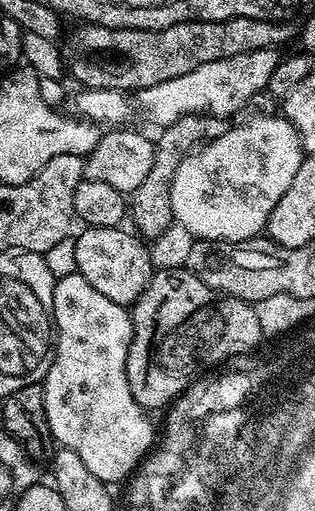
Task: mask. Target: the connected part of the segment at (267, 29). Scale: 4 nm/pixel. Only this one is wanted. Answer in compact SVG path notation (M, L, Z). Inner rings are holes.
M235 17L223 21L187 21L171 25L171 29L148 31L147 29L107 29L94 23L77 25L73 32L63 39L63 58L67 64L68 74L74 75L81 82L82 88L102 87L126 93L136 93L145 87L154 87L163 81L175 81L199 65L210 61L223 61L223 57L239 57L239 53L251 53L255 49L281 49L284 43L298 38L298 24L276 19L255 20L251 17Z

